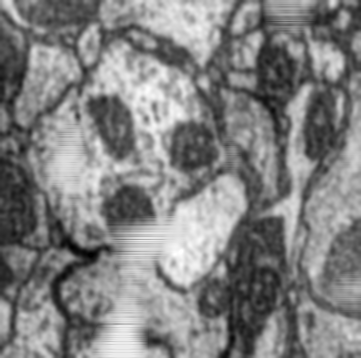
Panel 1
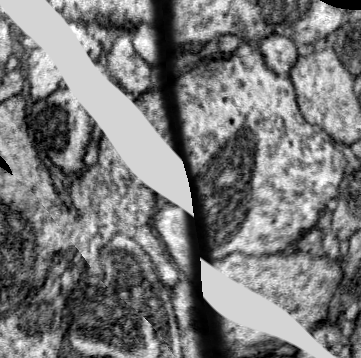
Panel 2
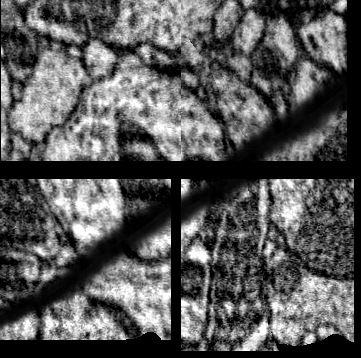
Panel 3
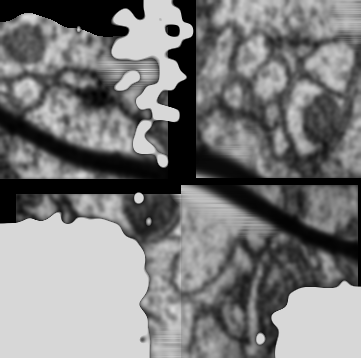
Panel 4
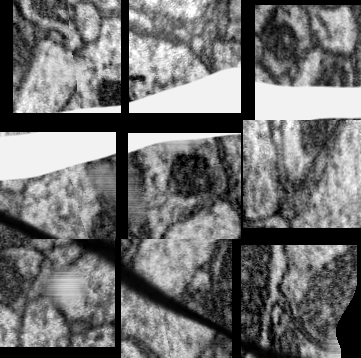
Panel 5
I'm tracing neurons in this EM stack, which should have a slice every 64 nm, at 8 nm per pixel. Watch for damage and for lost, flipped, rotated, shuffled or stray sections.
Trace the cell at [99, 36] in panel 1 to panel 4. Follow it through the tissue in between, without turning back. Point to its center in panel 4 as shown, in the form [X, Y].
[27, 89]

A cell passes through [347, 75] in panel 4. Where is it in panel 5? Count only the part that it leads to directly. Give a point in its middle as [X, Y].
[337, 31]

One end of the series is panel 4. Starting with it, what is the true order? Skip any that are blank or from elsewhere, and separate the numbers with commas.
4, 2, 3, 5, 1

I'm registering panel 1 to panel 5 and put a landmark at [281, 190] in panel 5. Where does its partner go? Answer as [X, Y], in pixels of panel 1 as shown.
[288, 180]

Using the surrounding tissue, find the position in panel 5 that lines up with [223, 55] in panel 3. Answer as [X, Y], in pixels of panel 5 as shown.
[226, 19]

